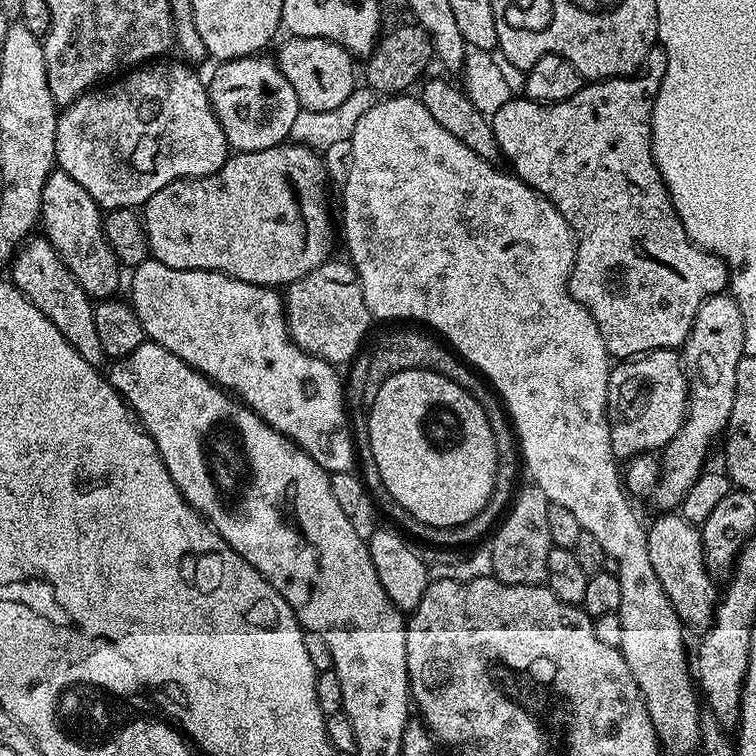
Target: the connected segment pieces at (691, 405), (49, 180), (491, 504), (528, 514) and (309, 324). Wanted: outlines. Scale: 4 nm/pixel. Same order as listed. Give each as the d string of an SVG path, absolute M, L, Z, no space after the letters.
M731 294L710 296L702 302L698 314L692 323L690 334L682 345L682 363L684 375L688 378L688 412L684 415L682 426L665 448L664 457L659 457L659 476L650 493L650 500L656 510L676 510L686 498L686 490L694 486L701 472L705 471L708 460L708 447L727 429L730 410L734 410L734 394L738 378L738 362L744 357L742 342L742 310L738 310L738 302L734 302Z
M54 170L46 178L46 186L42 190L40 224L43 235L52 243L70 274L74 274L78 286L82 286L89 298L99 302L119 293L116 291L120 288L122 265L114 250L110 250L110 242L106 242L104 216L96 205L96 198L93 193L78 186L70 174Z
M444 351L440 352L440 370L438 374L450 378L458 386L465 388L484 407L484 412L488 415L488 422L492 426L492 437L496 443L496 481L494 482L492 493L486 502L486 506L482 506L480 513L474 518L470 518L465 524L459 524L453 528L439 528L438 526L423 524L421 520L410 515L405 515L403 519L405 526L408 527L409 533L407 532L407 535L409 537L417 536L418 539L425 540L428 544L441 544L444 548L460 548L463 544L472 546L477 542L483 541L480 539L484 535L487 537L497 527L501 517L505 515L506 509L513 499L514 489L517 487L516 464L518 468L518 437L510 423L510 417L507 411L503 403L498 399L495 391L455 351L452 351L449 356L444 356Z
M535 486L521 487L515 493L506 515L499 521L490 540L494 566L492 575L503 584L518 586L543 585L548 579L546 574L546 558L550 558L552 539L550 526L546 523L548 499L544 491Z
M325 260L301 280L287 285L283 293L284 314L288 318L292 341L303 352L327 360L333 366L347 365L356 359L368 327L374 324L355 268L351 263L341 260Z

